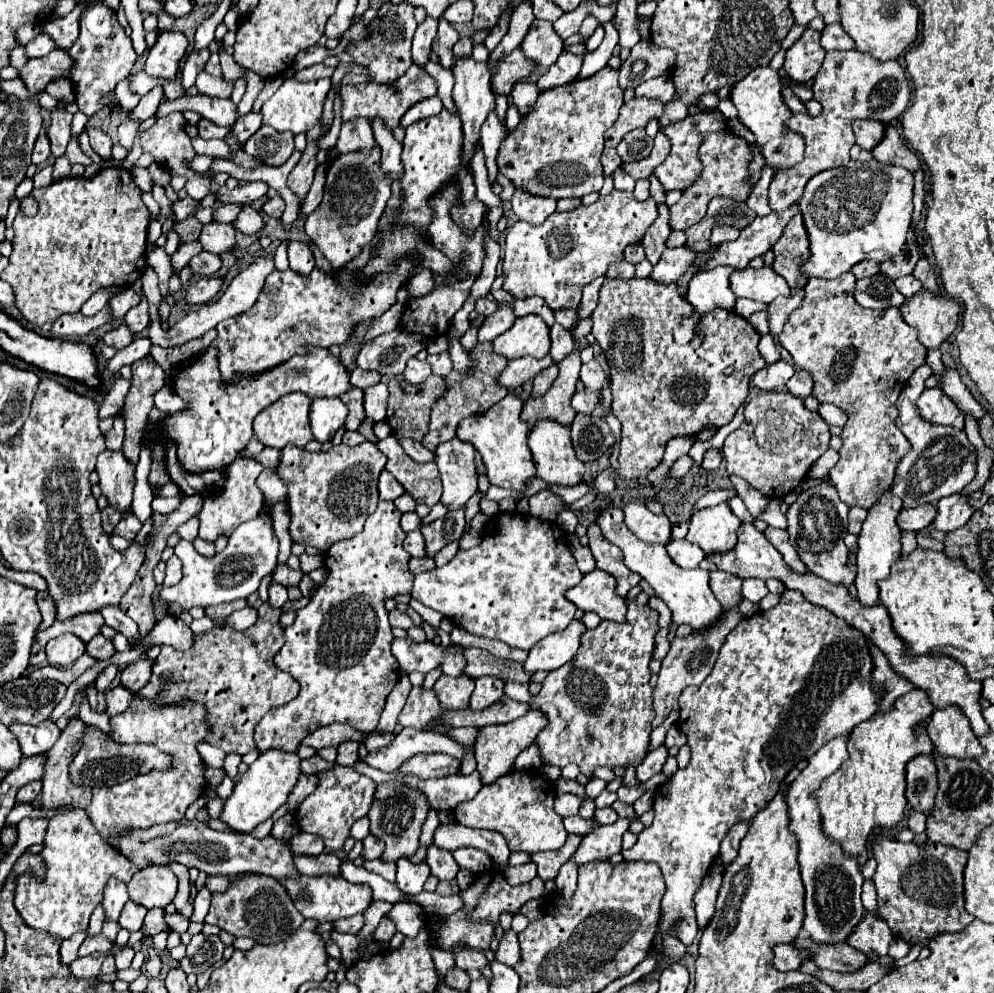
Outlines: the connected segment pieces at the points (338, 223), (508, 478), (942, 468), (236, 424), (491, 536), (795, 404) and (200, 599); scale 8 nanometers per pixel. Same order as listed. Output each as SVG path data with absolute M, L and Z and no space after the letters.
M380 149L374 151L358 151L358 153L340 153L328 167L326 173L326 187L324 187L324 199L320 207L306 217L306 233L314 241L314 245L324 253L324 257L330 261L332 269L344 267L348 261L352 261L376 235L378 219L382 217L388 199L392 197L390 193L390 179L382 175L380 171Z
M508 393L502 401L498 401L494 407L484 411L482 417L462 419L456 435L462 441L472 443L480 451L490 485L516 491L516 493L526 493L528 481L536 477L536 467L532 461L532 451L528 451L526 445L530 425L520 419L520 411L522 411L522 401L514 393Z
M924 363L918 371L914 371L910 383L906 383L902 395L898 397L898 427L912 443L912 451L904 455L896 467L892 493L904 501L906 509L924 503L938 503L942 497L960 493L962 487L966 487L976 475L976 447L968 441L966 433L956 431L954 427L926 423L916 411L916 401L926 389L924 381L928 375L932 375L932 369Z
M210 345L194 363L178 369L174 375L174 391L186 401L186 409L162 417L162 439L174 443L178 461L190 473L224 469L246 449L254 437L252 421L268 405L278 401L282 395L302 391L308 397L340 397L350 391L350 371L334 357L328 349L310 347L306 355L294 355L278 367L266 369L258 375L242 375L230 383L222 383L218 369L218 347Z
M498 513L490 523L482 543L468 551L458 551L452 561L422 575L416 575L412 597L430 609L440 611L456 627L462 627L470 635L498 639L510 647L530 651L546 635L562 631L574 619L576 605L564 595L568 589L580 583L584 573L578 569L576 559L568 547L564 531L556 523L534 519L520 513Z
M764 391L748 401L744 409L744 423L734 433L730 433L724 441L726 469L728 469L728 475L742 477L754 489L762 491L768 499L782 499L794 487L798 487L798 483L806 477L812 463L822 453L828 451L828 441L830 441L830 431L826 421L818 413L808 411L798 397L790 393L782 393L782 391Z
M266 515L256 517L252 521L246 521L236 527L236 531L230 535L228 545L224 551L206 557L200 555L192 541L180 541L174 547L174 553L182 561L184 577L174 587L164 587L160 591L160 597L168 603L176 603L182 607L182 611L190 611L192 607L212 607L220 603L230 603L236 599L246 599L254 591L258 591L262 579L270 575L278 565L278 539L272 533L270 519Z

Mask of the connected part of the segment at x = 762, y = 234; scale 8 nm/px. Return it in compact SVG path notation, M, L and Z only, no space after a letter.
M794 203L794 207L788 207L782 213L770 213L766 217L756 217L746 229L742 229L740 237L730 243L718 245L718 249L712 253L712 257L706 263L706 269L718 267L718 265L730 265L736 269L746 269L748 263L764 255L774 247L774 243L780 239L786 223L800 213L800 203Z

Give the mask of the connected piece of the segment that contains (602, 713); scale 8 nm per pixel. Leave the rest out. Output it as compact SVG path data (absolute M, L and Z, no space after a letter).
M636 597L636 601L628 601L628 615L626 615L626 619L632 619L632 623L630 623L630 621L626 621L626 623L608 623L608 621L602 621L596 629L592 629L592 631L588 631L586 635L582 635L582 647L578 649L578 653L574 655L574 659L572 659L570 663L566 663L566 667L560 667L560 669L550 671L548 677L546 677L544 683L542 683L542 691L540 691L536 697L534 697L534 695L526 689L526 685L522 685L522 683L506 683L506 691L504 691L504 693L506 693L510 699L524 701L524 703L530 703L530 705L536 703L536 705L540 705L542 711L546 711L546 715L548 715L548 719L550 719L548 727L546 727L546 729L538 735L538 739L536 739L536 745L538 745L538 749L540 749L540 757L542 757L542 763L544 763L544 765L564 767L566 763L576 763L576 765L580 767L580 771L582 771L588 779L592 779L592 777L594 777L594 771L596 771L598 767L602 767L602 765L612 767L612 769L614 769L614 767L624 767L624 769L628 769L628 767L638 767L638 765L642 763L642 759L646 757L648 747L650 747L652 719L654 719L654 711L652 711L652 687L650 687L650 669L648 669L648 663L650 663L650 659L652 659L652 653L654 653L654 637L656 637L656 633L658 633L658 613L648 607L648 599L642 603L642 601L638 601L638 597Z

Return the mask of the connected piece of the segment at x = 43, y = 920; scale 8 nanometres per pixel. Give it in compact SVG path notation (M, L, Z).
M68 809L52 817L42 845L44 849L40 855L48 875L42 879L32 873L18 875L14 907L28 927L56 935L62 941L74 933L86 931L92 911L102 903L110 877L128 883L136 871L142 871L142 867L116 851L116 847L102 843L102 839L98 839L98 831L94 831L94 825L90 823L90 817L80 809Z

